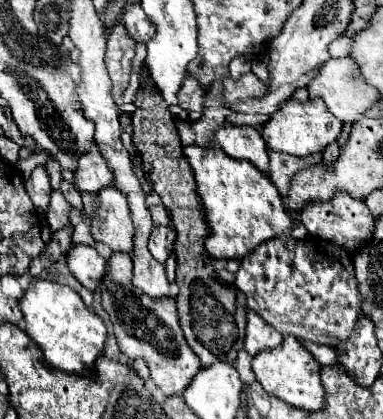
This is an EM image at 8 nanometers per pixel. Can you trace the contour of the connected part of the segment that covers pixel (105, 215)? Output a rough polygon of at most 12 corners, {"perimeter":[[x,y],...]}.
{"perimeter":[[100,190],[90,220],[94,240],[132,252],[132,220],[124,194]]}

